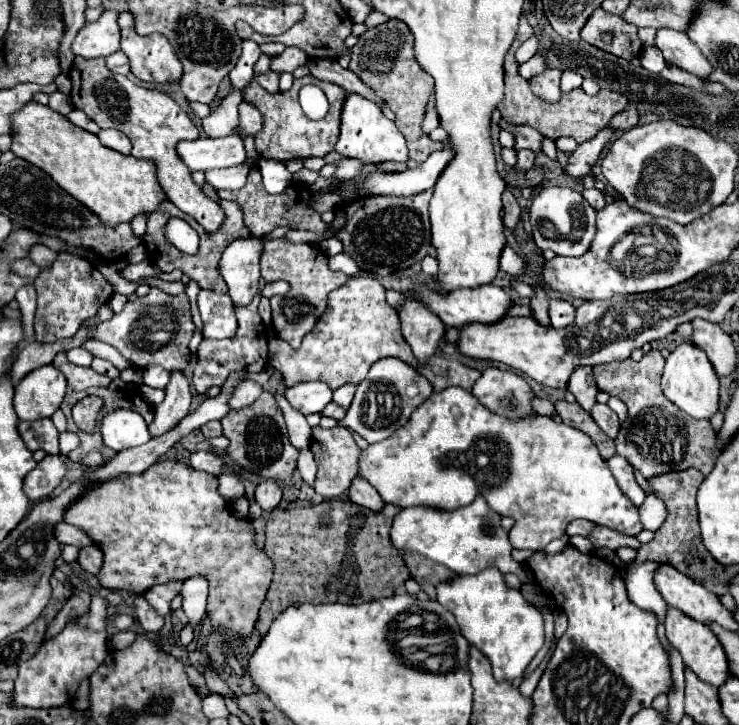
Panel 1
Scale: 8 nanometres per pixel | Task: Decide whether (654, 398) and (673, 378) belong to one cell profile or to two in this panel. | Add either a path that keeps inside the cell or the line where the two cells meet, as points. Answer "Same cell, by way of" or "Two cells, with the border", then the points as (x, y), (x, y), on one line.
Two cells, with the border (665, 360), (661, 380), (661, 388), (664, 395), (674, 405), (677, 405), (684, 413), (687, 413), (695, 420), (710, 420)

